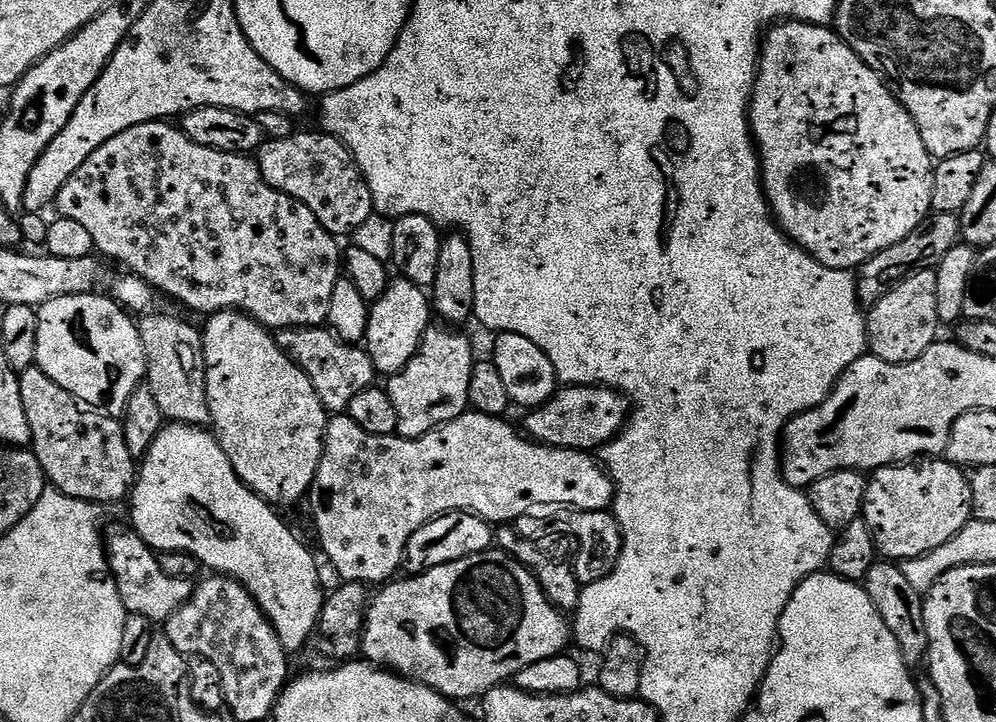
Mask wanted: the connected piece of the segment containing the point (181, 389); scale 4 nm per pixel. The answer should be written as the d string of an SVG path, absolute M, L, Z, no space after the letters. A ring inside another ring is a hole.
M144 314L138 320L142 346L146 350L146 386L158 401L158 410L162 410L165 421L207 425L210 421L210 406L206 398L206 362L201 329L176 316L156 315Z

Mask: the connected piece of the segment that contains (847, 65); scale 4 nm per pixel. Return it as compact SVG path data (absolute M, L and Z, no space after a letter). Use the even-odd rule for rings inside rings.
M789 20L768 29L760 46L760 62L756 70L752 102L748 106L748 122L760 157L760 182L764 186L764 196L772 210L773 221L780 225L785 236L797 248L809 252L818 262L822 262L822 266L837 270L859 269L874 254L894 246L894 242L902 242L902 238L909 236L929 219L932 212L934 158L926 150L926 142L922 142L922 134L918 134L914 118L910 118L910 114L897 102L883 78L870 70L870 66L866 66L866 62L862 62L862 58L858 58L858 54L854 54L854 50L850 50L850 46L831 27Z

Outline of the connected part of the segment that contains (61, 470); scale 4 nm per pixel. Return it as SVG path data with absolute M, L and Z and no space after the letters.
M30 367L26 371L19 373L20 389L22 390L22 410L26 410L26 422L30 422L30 434L32 442L30 445L31 452L36 455L38 462L44 471L44 479L51 487L57 488L62 494L66 494L70 498L78 498L86 500L89 504L98 504L107 506L107 504L116 504L120 499L127 497L131 493L138 475L138 460L137 457L130 454L130 449L126 447L126 438L124 437L123 423L117 417L105 416L103 412L89 410L79 400L75 400L66 390L62 390L62 386L58 386L55 382L38 367Z

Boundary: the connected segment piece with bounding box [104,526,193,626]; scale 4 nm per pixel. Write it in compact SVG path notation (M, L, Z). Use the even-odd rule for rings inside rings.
M131 527L107 529L104 551L108 554L108 569L118 586L118 594L128 614L142 614L153 625L160 626L167 622L192 596L193 585L187 580L170 578L162 570L160 557Z

